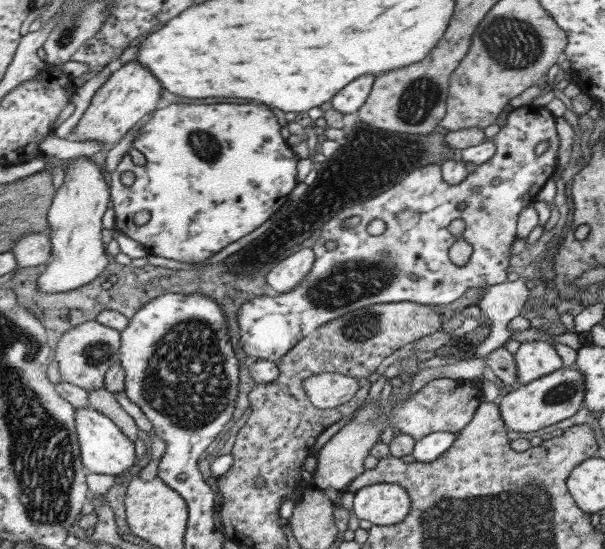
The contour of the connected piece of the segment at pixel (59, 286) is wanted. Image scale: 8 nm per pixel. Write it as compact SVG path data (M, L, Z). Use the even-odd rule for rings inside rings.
M74 157L64 162L64 176L62 184L55 190L47 207L48 230L46 234L50 237L50 261L44 265L43 271L36 279L36 286L42 292L66 292L77 289L79 286L88 284L102 272L108 264L108 254L103 250L100 239L100 218L109 203L109 188L102 179L102 170L88 157Z

